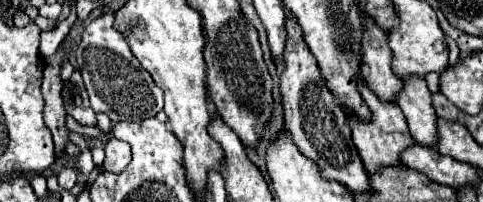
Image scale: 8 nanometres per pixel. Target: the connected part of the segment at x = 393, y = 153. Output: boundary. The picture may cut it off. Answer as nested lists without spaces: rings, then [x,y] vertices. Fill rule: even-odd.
[[[361,74],[357,76],[357,80],[359,80],[359,92],[361,92],[365,104],[371,110],[371,118],[367,122],[363,122],[357,116],[349,114],[349,126],[353,130],[353,142],[357,146],[361,162],[363,162],[367,172],[377,172],[381,166],[397,166],[397,164],[401,164],[401,160],[399,160],[401,152],[415,144],[411,134],[409,134],[407,120],[405,120],[405,116],[403,116],[403,112],[401,112],[401,108],[397,104],[377,100],[377,96],[373,96],[373,92],[367,88]]]

